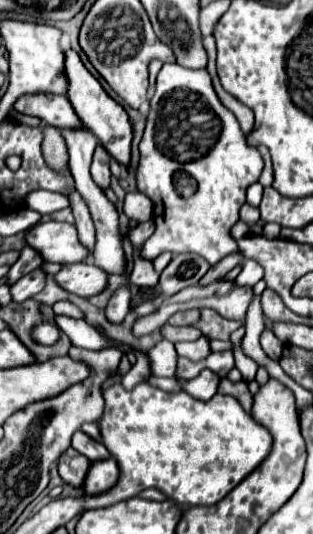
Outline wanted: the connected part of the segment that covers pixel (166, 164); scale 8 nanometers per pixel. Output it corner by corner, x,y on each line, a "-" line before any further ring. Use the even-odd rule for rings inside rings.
176,63
164,65
158,73
154,97
150,99
146,129
140,141
140,165
136,171
138,191
148,195
154,203
156,225
156,231
144,243
142,255
156,259
164,251
172,255
196,253
214,265
224,255
238,251
230,229
240,219
238,213
246,203
246,189
258,181
262,167
264,163
258,149
246,143
246,135
234,113
218,99
208,71
190,71
-
200,113
206,117
188,119
-
178,171
198,181
194,195
182,197
176,191
174,177

